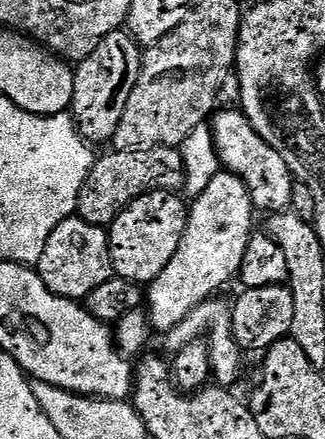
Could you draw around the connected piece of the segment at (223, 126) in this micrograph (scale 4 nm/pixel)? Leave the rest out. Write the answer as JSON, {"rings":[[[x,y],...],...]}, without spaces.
{"rings":[[[242,110],[219,111],[209,120],[209,126],[211,136],[215,138],[215,152],[219,155],[220,164],[247,186],[252,208],[259,210],[260,207],[266,213],[286,212],[295,195],[297,183],[281,153],[277,153],[269,141],[259,136]]]}

